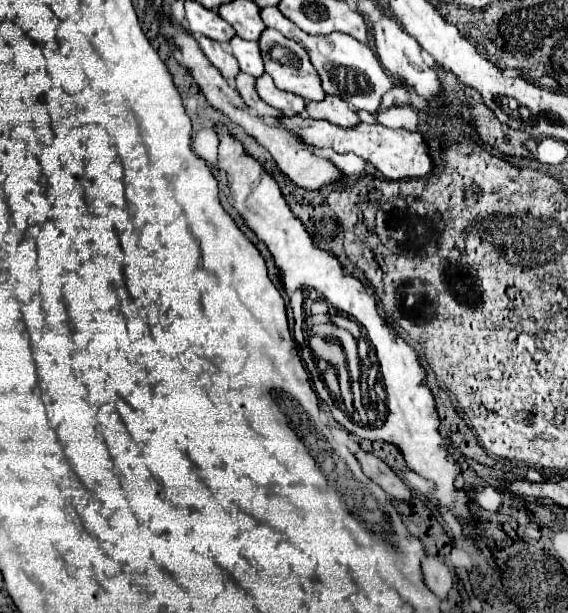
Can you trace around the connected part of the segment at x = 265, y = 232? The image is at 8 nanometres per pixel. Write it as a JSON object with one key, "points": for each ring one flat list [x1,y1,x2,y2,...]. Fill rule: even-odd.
{"points":[[217,124,215,126,215,134,219,138,217,168,227,174,233,206,237,208,239,216,243,218,243,224,251,232,255,232,255,236,271,252,275,264,279,264,279,274,281,274,285,292,289,296,290,306,295,319,294,339,299,344,299,348,301,348,301,358,305,360,305,366,307,366,307,370,311,374,315,392,329,406,333,418,343,428,347,428,351,434,357,434,357,436,361,436,365,440,383,440,383,442,389,442,389,444,397,446,401,450,403,458,405,458,407,468,417,472,421,478,433,482,433,486,435,486,433,488,433,496,439,502,439,506,447,508,463,528,477,528,479,520,473,518,469,490,455,486,455,480,461,476,461,466,459,466,459,462,449,462,447,440,439,434,441,418,439,418,437,408,435,408,435,396,433,396,433,392,425,384,425,372,423,372,423,366,419,362,419,356,417,356,415,348,409,346,403,338,399,338,395,334,395,330,379,316,377,302,375,302,373,294,367,292,363,282,353,278,353,276,347,276,343,272,343,266,335,258,335,254,321,250,313,242,313,238,309,236,309,232,305,230,301,220,287,206,287,202,285,202,285,198,283,198,275,178,271,178,271,174,263,166,259,166,259,162,253,156,249,156,243,150,241,142,231,136,229,128,225,124],[307,288,313,288,313,290,321,292,321,296,331,306,335,306,339,312,347,314,349,318,353,318,357,324,361,324,367,330,367,338,369,338,369,342,375,348,375,354,379,358,383,386,385,386,385,392,387,392,387,414,385,416,377,416,377,420,373,424,367,424,367,426,355,424,335,404,329,388,323,382,323,376,321,376,319,368,315,366,313,350,309,348,304,335,305,314,303,300,305,300,305,294,303,294,303,290,307,290]]}

